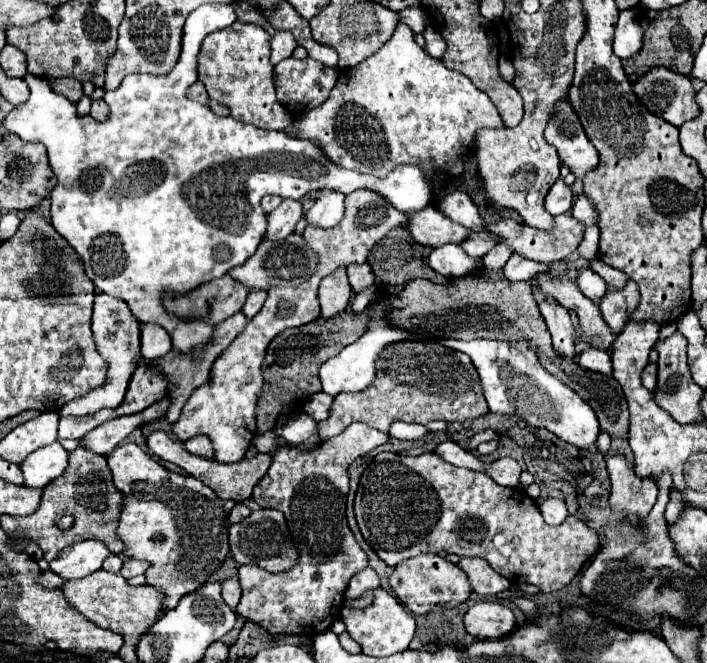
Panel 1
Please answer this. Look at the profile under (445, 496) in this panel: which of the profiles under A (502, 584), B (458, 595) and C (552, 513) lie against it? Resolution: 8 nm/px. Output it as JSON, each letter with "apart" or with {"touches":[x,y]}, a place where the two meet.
{"A":{"touches":[490,566]},"B":{"touches":[415,556]},"C":{"touches":[545,520]}}

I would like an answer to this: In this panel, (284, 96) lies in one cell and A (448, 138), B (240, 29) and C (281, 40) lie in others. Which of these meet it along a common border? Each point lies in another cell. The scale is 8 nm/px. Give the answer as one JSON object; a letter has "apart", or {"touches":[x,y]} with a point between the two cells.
{"A":{"touches":[321,102]},"B":{"touches":[276,95]},"C":{"touches":[282,59]}}

